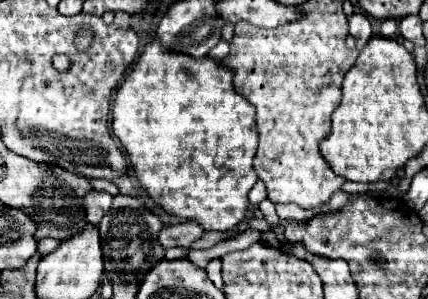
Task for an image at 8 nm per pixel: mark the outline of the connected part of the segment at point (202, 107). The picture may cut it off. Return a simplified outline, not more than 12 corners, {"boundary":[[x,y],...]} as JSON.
{"boundary":[[153,40],[113,100],[147,196],[231,230],[255,108],[211,58]]}

